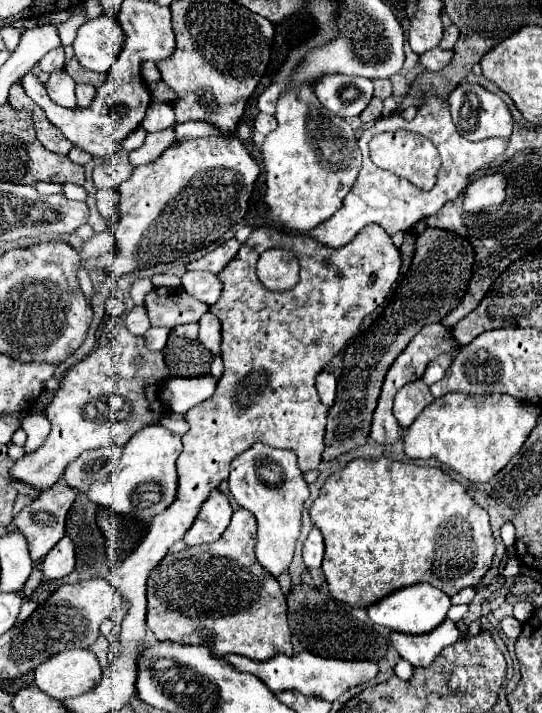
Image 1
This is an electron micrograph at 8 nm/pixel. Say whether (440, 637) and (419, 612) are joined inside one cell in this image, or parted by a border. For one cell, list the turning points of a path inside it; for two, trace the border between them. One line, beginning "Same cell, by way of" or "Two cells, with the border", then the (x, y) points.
Two cells, with the border (390, 631), (408, 635), (423, 635), (438, 628), (439, 624), (442, 624), (446, 619)

